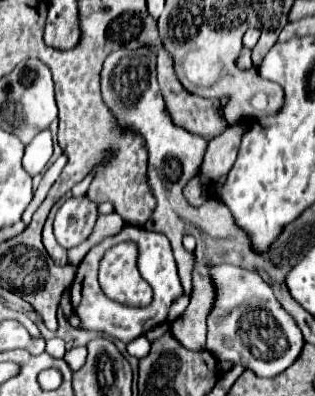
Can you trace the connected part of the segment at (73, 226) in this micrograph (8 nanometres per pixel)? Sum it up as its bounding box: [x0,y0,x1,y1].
[55,196,97,248]

